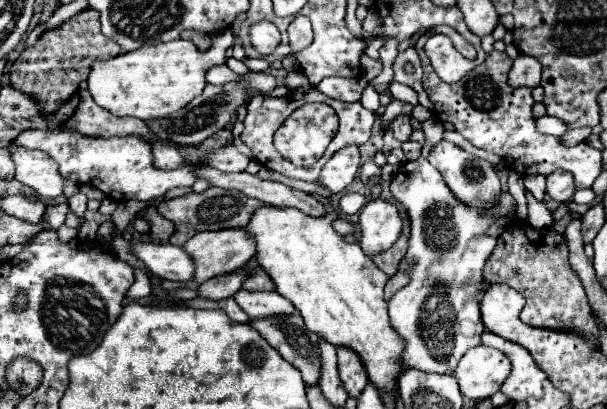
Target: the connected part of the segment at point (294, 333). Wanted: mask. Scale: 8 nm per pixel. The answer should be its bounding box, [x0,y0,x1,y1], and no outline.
[251,314,321,386]

